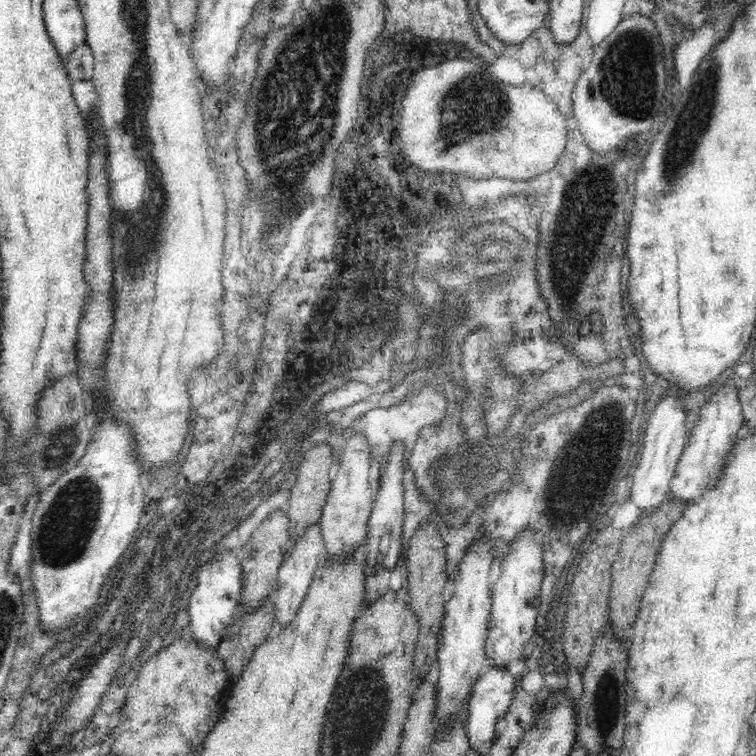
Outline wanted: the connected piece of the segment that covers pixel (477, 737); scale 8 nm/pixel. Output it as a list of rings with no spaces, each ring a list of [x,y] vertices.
[[[492,667],[492,670],[486,674],[481,674],[480,678],[472,691],[472,698],[468,705],[468,724],[467,732],[470,737],[470,748],[478,748],[486,742],[491,742],[497,737],[495,728],[497,718],[506,714],[508,707],[512,704],[512,692],[514,692],[514,682],[516,678],[510,676],[506,668]]]

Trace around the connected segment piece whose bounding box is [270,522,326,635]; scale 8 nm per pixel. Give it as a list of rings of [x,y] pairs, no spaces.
[[[314,522],[304,530],[297,542],[285,553],[284,561],[277,575],[278,587],[273,593],[276,618],[274,620],[275,627],[271,630],[270,635],[284,628],[290,620],[293,620],[297,608],[309,591],[309,586],[312,585],[313,576],[316,573],[317,565],[320,563],[320,556],[324,552],[326,552],[326,548],[324,547],[322,528],[318,522]]]

